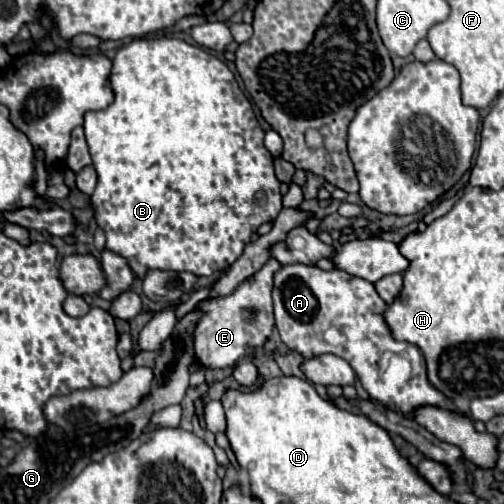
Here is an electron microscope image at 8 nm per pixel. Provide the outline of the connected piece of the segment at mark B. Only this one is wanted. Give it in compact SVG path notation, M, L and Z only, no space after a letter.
M138 38L132 40L130 44L122 46L114 60L112 60L112 76L110 76L112 88L114 88L114 102L96 112L88 112L84 116L84 132L86 132L86 142L90 146L90 156L94 162L94 168L98 172L98 184L96 190L92 192L92 208L94 208L94 218L98 226L106 234L106 248L114 254L120 254L122 258L128 260L130 268L142 278L146 270L158 268L158 270L184 270L192 272L196 276L212 276L216 272L228 270L236 258L240 258L244 246L250 242L252 234L262 226L264 222L272 222L276 214L282 210L282 194L280 194L280 182L274 174L272 166L272 156L264 148L264 130L260 128L258 120L254 118L252 104L248 98L242 94L240 86L234 80L234 74L228 70L228 66L218 60L216 56L204 52L198 46L186 44L184 40L178 38Z

